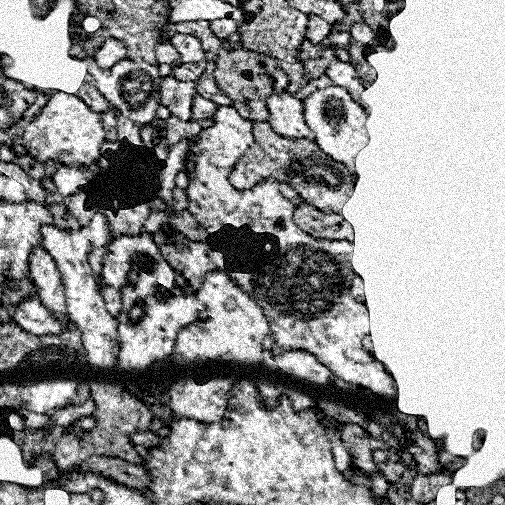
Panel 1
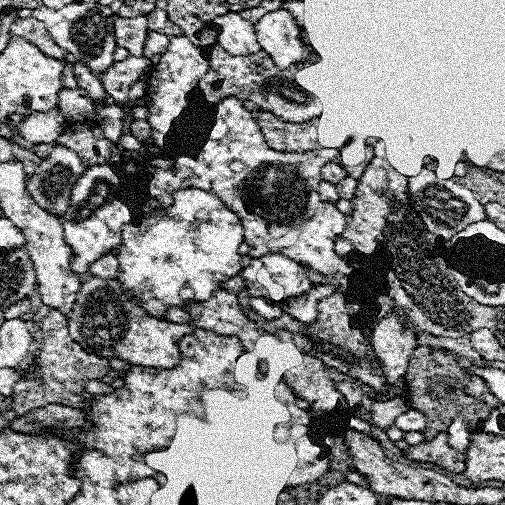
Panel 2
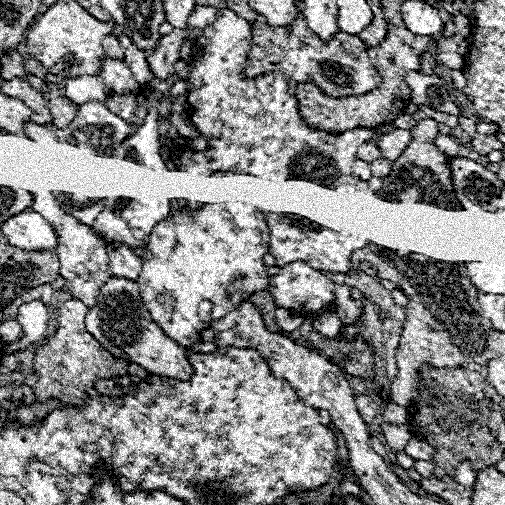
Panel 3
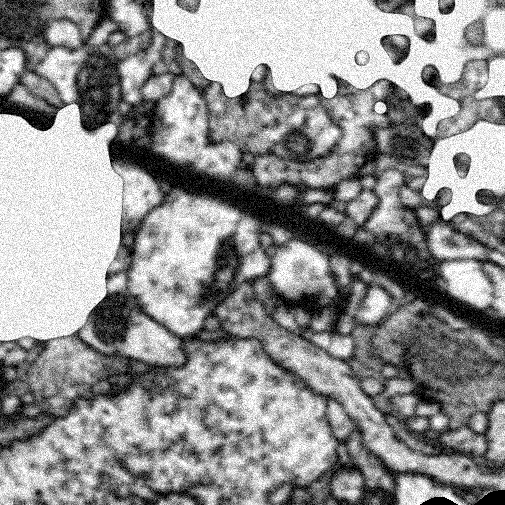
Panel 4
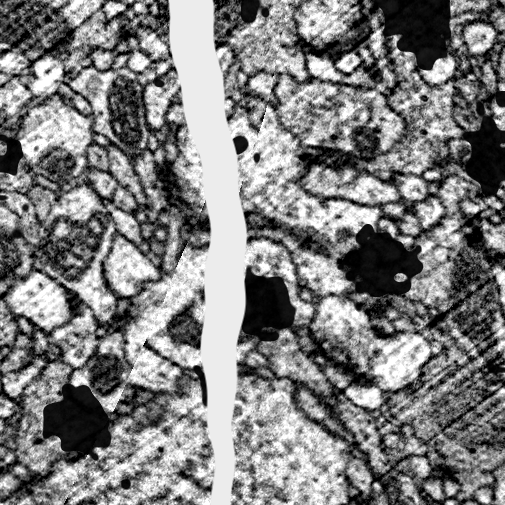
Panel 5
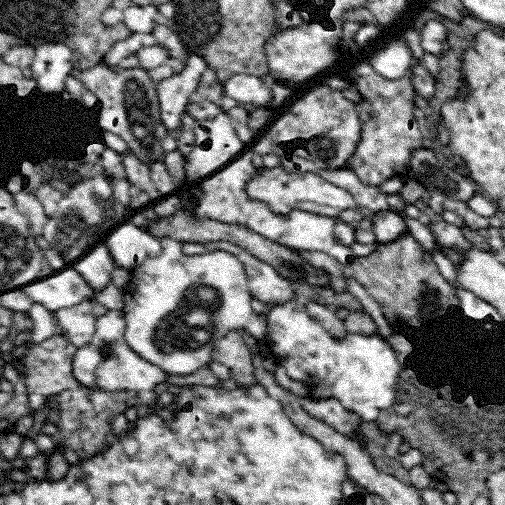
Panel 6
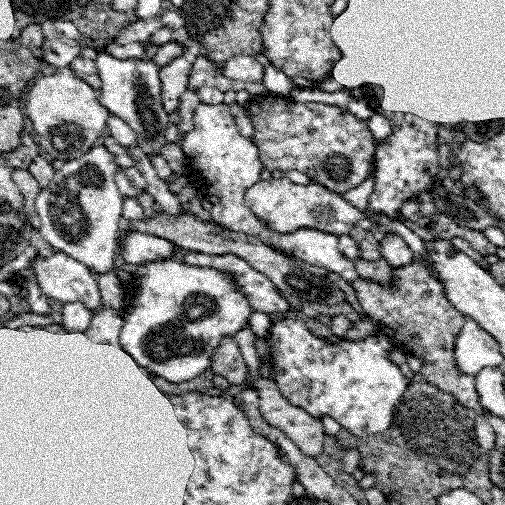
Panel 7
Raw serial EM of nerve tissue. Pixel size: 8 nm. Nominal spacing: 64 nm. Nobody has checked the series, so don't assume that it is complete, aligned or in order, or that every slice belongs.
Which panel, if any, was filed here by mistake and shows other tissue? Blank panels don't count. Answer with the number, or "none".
none

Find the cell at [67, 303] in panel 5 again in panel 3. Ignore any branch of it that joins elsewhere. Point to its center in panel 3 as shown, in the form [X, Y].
[28, 231]

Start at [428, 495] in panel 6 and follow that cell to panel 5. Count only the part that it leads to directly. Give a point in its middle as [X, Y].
[433, 488]

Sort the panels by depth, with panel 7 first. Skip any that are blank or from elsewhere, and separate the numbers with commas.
7, 6, 5, 4, 3, 2, 1

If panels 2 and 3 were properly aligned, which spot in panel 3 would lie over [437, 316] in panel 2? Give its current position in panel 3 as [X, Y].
[458, 336]

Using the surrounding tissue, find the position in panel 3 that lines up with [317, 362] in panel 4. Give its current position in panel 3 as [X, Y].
[316, 373]

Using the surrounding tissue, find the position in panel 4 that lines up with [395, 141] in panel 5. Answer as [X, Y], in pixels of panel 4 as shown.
[331, 144]

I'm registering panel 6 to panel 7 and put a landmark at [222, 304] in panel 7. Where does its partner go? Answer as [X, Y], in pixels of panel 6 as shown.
[219, 296]

